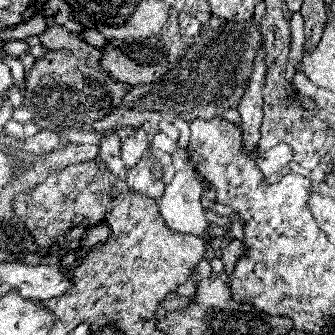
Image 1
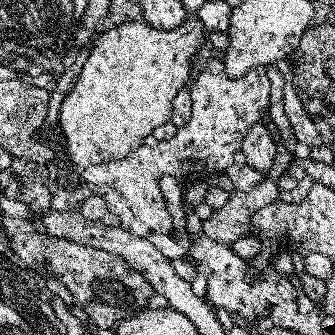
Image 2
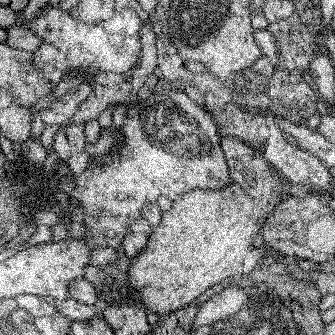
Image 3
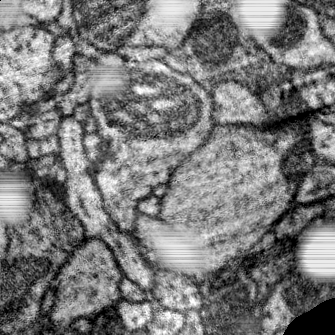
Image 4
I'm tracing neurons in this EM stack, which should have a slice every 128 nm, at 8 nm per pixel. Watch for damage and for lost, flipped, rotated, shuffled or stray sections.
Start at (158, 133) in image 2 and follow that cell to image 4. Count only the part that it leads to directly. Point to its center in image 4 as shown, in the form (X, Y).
(149, 206)

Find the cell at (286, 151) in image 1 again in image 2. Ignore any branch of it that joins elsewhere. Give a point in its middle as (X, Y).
(223, 108)

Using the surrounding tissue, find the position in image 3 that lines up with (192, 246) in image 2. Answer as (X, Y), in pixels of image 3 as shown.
(147, 92)

